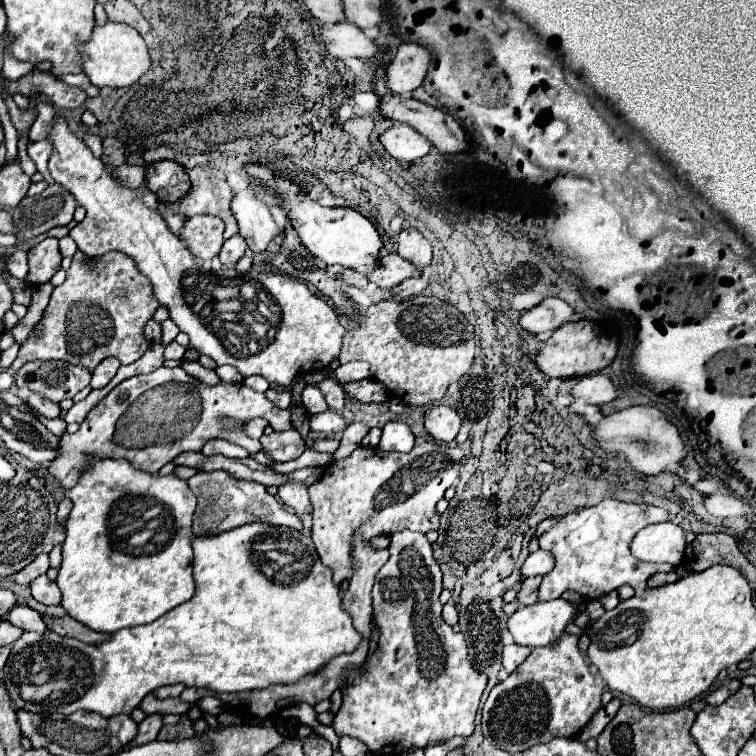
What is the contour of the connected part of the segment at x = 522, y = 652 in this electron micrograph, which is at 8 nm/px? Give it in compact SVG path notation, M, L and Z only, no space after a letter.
M511 643L511 645L505 645L503 649L503 667L511 673L515 671L525 659L527 655L531 653L531 647L521 647L517 643Z

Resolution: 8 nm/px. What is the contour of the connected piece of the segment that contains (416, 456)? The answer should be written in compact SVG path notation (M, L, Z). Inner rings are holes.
M415 439L409 453L381 451L379 447L359 445L347 459L327 465L321 481L309 487L313 505L313 543L325 565L333 569L335 583L349 579L353 567L353 539L359 535L371 541L377 535L411 529L427 533L439 527L435 505L449 487L455 487L461 471L461 459L469 451L453 443L437 443L435 439Z

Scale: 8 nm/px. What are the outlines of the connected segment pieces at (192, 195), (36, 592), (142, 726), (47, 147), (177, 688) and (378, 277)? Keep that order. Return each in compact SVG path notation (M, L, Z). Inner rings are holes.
M193 167L189 171L191 177L191 189L185 193L185 197L179 199L179 205L185 209L185 217L193 215L217 215L223 219L227 229L227 239L237 231L237 221L231 215L231 187L227 181L219 179L213 171L207 171L205 167Z
M41 575L31 583L31 595L43 605L61 605L59 587L57 583L49 581L47 575Z
M157 713L157 715L147 715L147 717L139 723L139 729L137 729L137 739L133 739L133 743L127 743L125 747L121 747L117 753L127 751L129 747L135 747L135 745L145 745L145 743L149 743L149 741L157 739L157 733L159 733L161 725L163 725L163 723L161 723L161 713Z
M49 139L27 145L27 155L33 159L33 163L37 165L37 171L43 175L48 184L55 183L48 171L48 160L51 153L53 153L53 143Z
M165 685L165 687L159 687L157 691L153 691L153 695L157 699L169 699L169 697L179 697L183 689L185 689L183 685Z
M389 253L389 255L381 257L381 265L369 273L369 279L375 281L383 289L393 289L397 283L401 283L417 273L419 271L417 271L417 267L413 267L413 263L409 263L407 259L401 259L397 253Z

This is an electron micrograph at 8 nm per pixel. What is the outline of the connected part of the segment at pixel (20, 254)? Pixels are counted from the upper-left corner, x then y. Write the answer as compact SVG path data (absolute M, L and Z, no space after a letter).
M16 249L11 257L8 258L6 265L13 277L24 281L29 270L27 252Z

